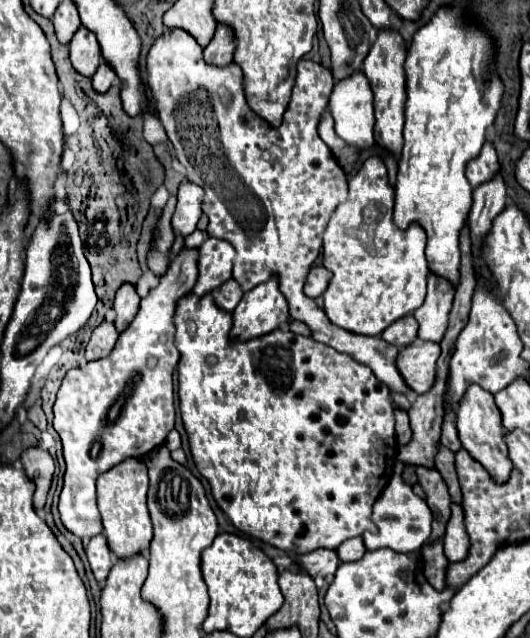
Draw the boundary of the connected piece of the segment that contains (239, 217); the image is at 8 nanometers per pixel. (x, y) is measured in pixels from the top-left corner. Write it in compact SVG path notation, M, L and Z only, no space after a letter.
M167 26L163 28L163 34L153 42L153 46L151 46L149 54L147 54L147 70L145 70L145 72L147 72L147 86L149 86L151 96L153 96L153 100L155 100L157 116L159 116L159 120L163 122L163 128L165 128L167 138L169 138L173 150L175 150L177 160L185 166L187 180L195 182L197 186L201 186L201 188L205 190L205 196L203 196L203 212L209 216L209 226L207 226L209 236L223 238L223 240L231 242L231 244L235 246L235 250L237 250L235 264L233 264L233 278L235 278L237 282L241 282L241 284L243 284L243 290L247 292L247 290L251 290L253 286L257 286L259 282L265 282L271 274L279 274L279 284L281 284L283 294L285 294L285 298L287 298L287 302L289 302L289 314L291 314L291 318L305 322L305 324L311 328L311 332L313 332L313 340L323 342L323 344L335 348L337 352L345 352L345 354L349 354L351 358L359 360L361 364L367 364L367 366L373 370L375 378L381 380L383 384L387 384L393 394L399 392L399 394L405 394L405 396L407 396L407 394L411 392L411 388L405 386L405 380L403 380L403 376L401 376L399 370L397 370L397 354L399 354L399 350L397 350L395 346L391 346L389 342L385 342L385 340L379 338L379 336L363 336L363 334L353 334L353 332L349 332L349 330L339 328L337 324L329 322L327 314L315 304L315 300L311 300L311 298L307 298L307 296L303 294L305 278L307 278L307 274L309 274L311 264L313 264L315 258L319 256L321 238L323 238L323 232L325 232L325 228L327 228L327 222L329 222L333 210L347 198L347 178L345 178L345 174L343 174L343 168L339 168L339 164L335 162L335 158L333 158L333 154L331 154L331 150L329 150L329 146L319 138L319 132L317 132L321 114L325 112L325 106L327 106L327 102L329 102L329 94L331 94L331 90L333 90L333 86L335 86L333 74L331 74L327 68L323 68L321 64L317 64L317 62L311 62L311 60L305 60L305 58L299 60L299 64L297 64L297 76L295 76L295 86L293 86L293 94L291 94L289 106L287 106L287 110L285 110L285 114L283 114L283 122L281 122L281 126L269 126L261 116L257 116L257 114L247 106L247 96L245 96L243 70L241 70L241 66L239 66L237 62L231 62L231 64L227 64L227 66L211 66L211 64L207 64L205 58L203 58L203 46L199 46L197 40L195 40L187 30L183 30L183 28L171 28L171 30L169 30Z

